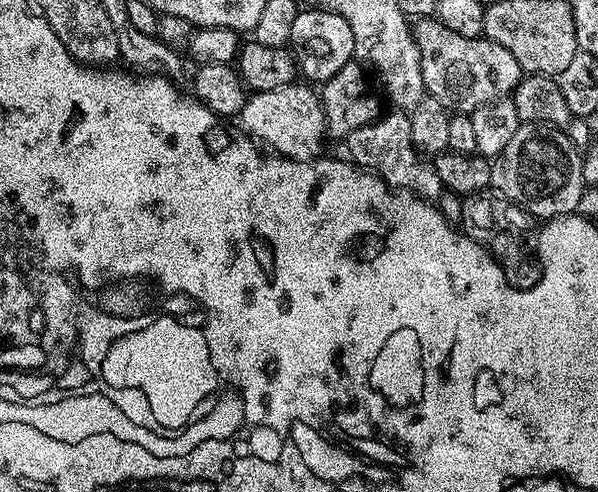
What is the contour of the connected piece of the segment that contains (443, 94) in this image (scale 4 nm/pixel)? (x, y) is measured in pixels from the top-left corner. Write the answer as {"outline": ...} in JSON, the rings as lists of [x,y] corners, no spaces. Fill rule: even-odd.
{"outline":[[[420,19],[411,26],[422,63],[422,83],[427,96],[433,97],[452,115],[471,115],[478,107],[504,99],[516,90],[522,76],[518,59],[481,35],[463,37],[450,31],[438,19]]]}

